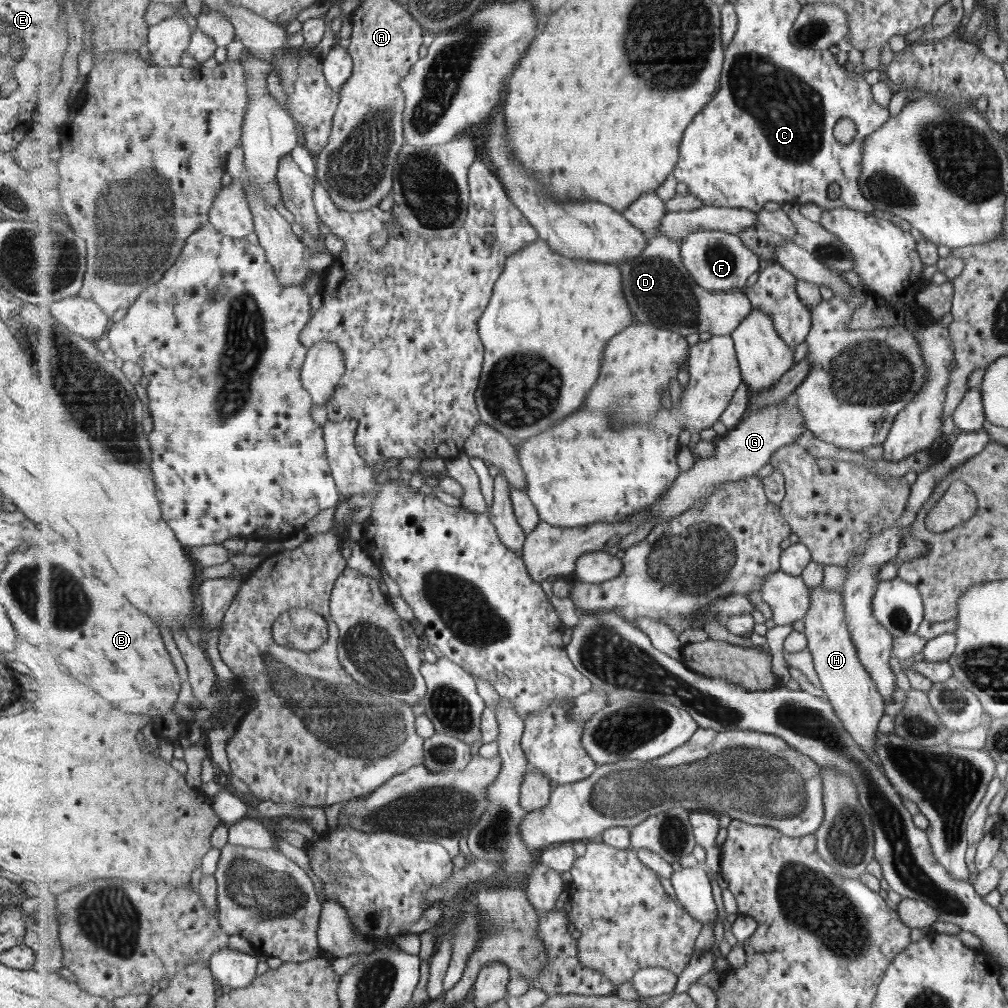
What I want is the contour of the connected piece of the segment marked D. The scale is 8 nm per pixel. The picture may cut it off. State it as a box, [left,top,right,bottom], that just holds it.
[623,235,754,337]

